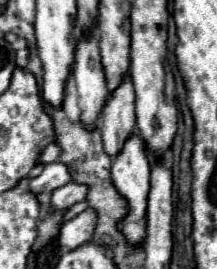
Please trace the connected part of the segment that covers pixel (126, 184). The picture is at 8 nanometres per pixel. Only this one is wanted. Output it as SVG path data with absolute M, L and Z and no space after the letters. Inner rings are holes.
M133 132L121 152L113 158L113 166L111 166L111 176L113 176L113 182L117 186L117 190L121 192L121 196L129 202L129 216L119 222L119 230L131 240L131 242L143 242L143 222L141 218L145 216L145 206L147 206L147 192L149 192L149 172L151 172L151 164L149 164L149 150L145 150L145 142L141 142L141 136L137 132Z

